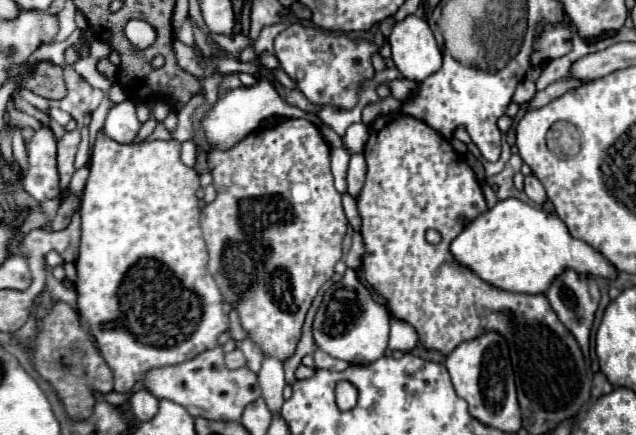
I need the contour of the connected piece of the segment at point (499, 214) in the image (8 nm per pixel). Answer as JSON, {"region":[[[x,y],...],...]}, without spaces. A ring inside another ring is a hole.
{"region":[[[514,197],[498,201],[492,209],[466,225],[450,243],[450,255],[456,263],[474,271],[482,281],[512,293],[544,293],[554,277],[568,267],[596,279],[616,277],[616,269],[590,245],[574,239],[560,217]]]}

